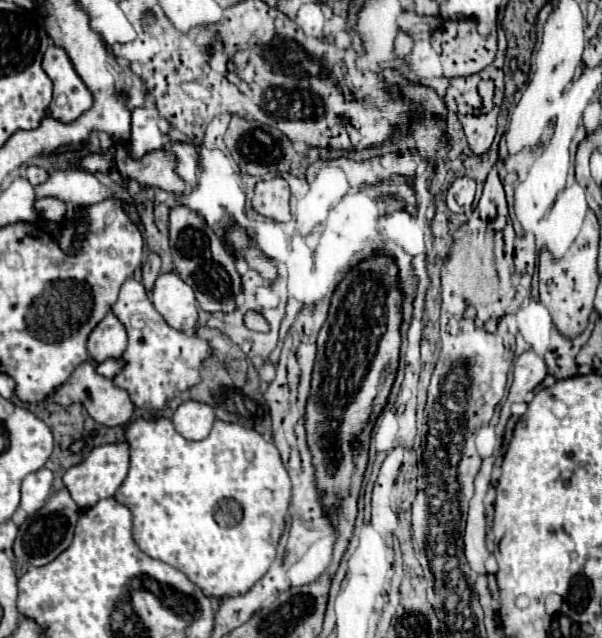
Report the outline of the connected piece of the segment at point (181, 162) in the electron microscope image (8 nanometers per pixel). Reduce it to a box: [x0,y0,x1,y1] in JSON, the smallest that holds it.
[169,141,197,189]

